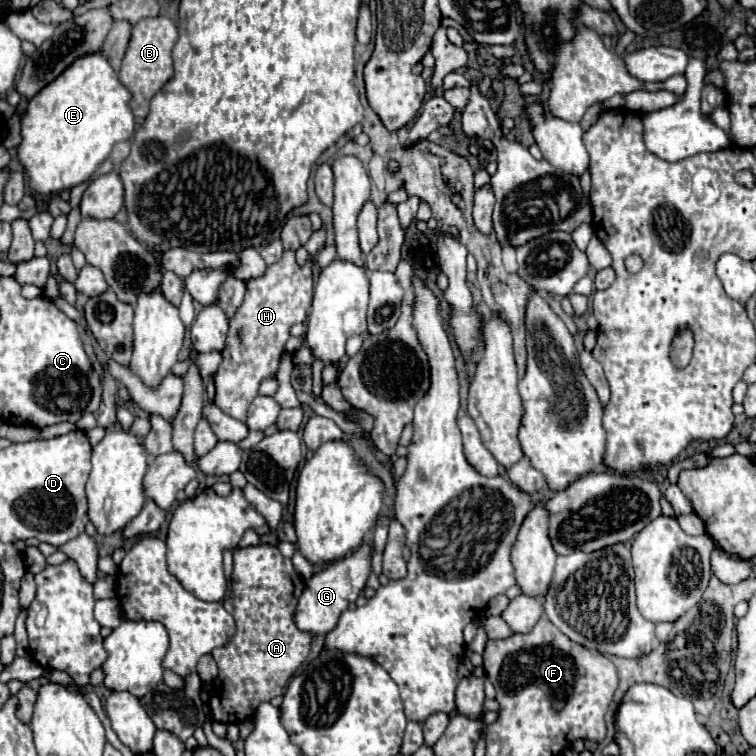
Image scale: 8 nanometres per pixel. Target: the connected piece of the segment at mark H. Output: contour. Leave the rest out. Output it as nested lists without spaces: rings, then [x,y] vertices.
[[[284,251],[280,263],[268,265],[264,277],[248,281],[248,293],[244,297],[244,303],[230,321],[230,331],[226,339],[228,347],[222,351],[224,361],[220,363],[220,369],[214,377],[214,403],[226,415],[232,415],[232,419],[246,421],[248,405],[258,395],[260,381],[266,377],[274,377],[278,371],[284,343],[290,337],[290,327],[294,323],[306,321],[312,303],[314,271],[316,263],[312,267],[312,259],[308,259],[308,263],[300,267],[296,263],[294,251]]]

